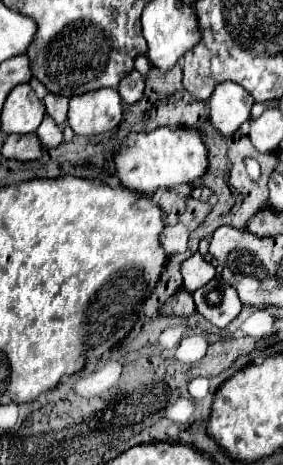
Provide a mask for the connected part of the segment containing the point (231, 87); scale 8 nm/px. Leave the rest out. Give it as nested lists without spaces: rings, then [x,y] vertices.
[[[225,81],[215,87],[215,93],[207,103],[211,111],[211,123],[223,135],[233,135],[243,123],[251,121],[251,107],[255,101],[247,95],[241,85]]]

